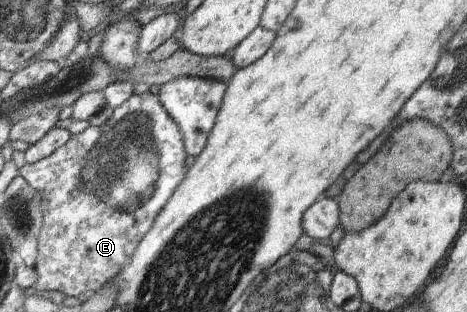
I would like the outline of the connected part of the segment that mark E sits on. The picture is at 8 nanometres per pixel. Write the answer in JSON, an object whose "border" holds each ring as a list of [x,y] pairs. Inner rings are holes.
{"border":[[[148,91],[131,95],[102,125],[71,134],[65,145],[51,156],[22,166],[18,175],[42,194],[43,222],[34,264],[37,280],[33,288],[79,296],[90,290],[96,293],[111,282],[121,268],[131,262],[137,244],[151,230],[175,188],[185,180],[187,156],[179,126],[167,114],[159,96]]]}

